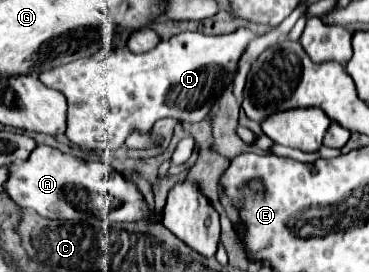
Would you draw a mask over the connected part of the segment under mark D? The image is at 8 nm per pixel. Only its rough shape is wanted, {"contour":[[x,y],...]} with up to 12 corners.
{"contour":[[185,31],[39,75],[67,139],[115,151],[173,117],[199,123],[253,39]]}

